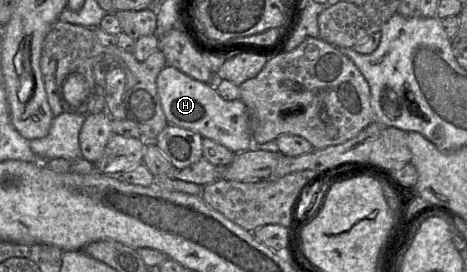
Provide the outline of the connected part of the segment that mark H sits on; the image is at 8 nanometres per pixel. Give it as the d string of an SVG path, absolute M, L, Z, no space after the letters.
M166 66L160 72L156 85L169 124L214 140L233 153L248 151L254 145L248 111L240 99L227 101L210 85L195 80L171 66Z

